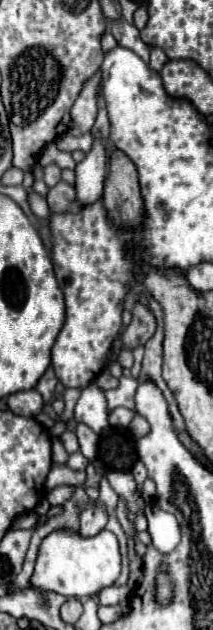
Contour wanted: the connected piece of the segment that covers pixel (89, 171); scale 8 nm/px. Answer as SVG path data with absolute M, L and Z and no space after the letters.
M99 137L93 139L91 151L75 167L75 191L81 205L101 199L101 185L107 173L107 151Z

